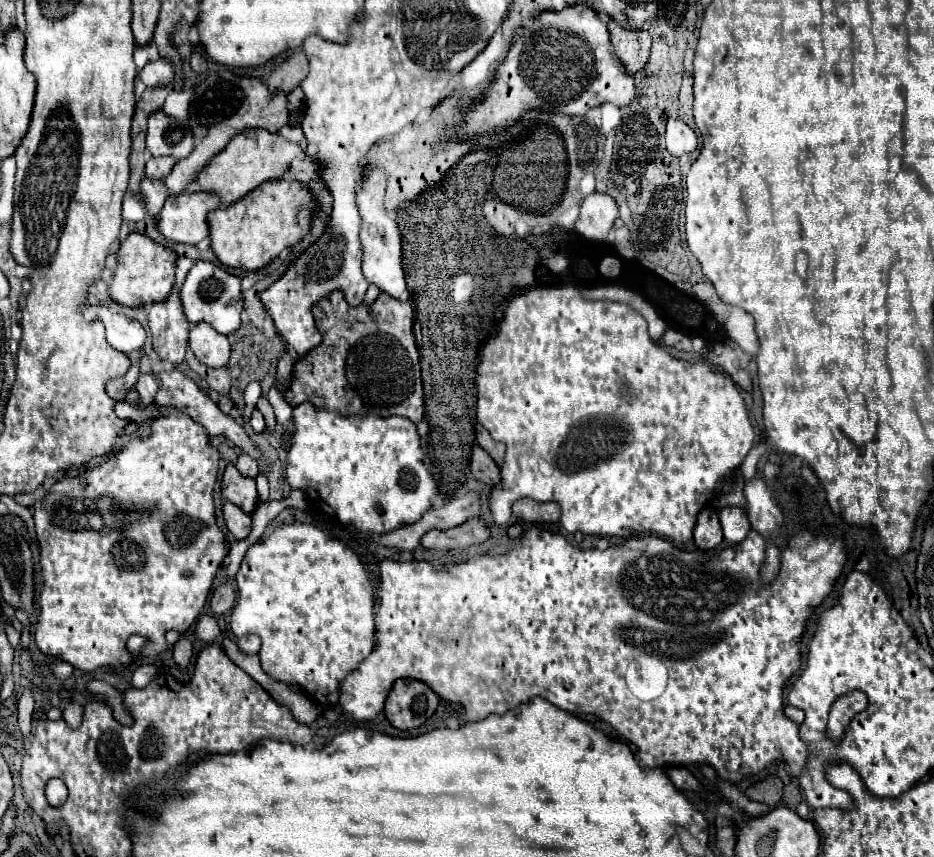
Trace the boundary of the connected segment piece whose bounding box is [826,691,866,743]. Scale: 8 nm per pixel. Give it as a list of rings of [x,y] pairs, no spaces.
[[[852,691],[852,693],[842,695],[830,709],[828,729],[826,729],[828,739],[832,739],[832,743],[838,743],[842,739],[844,731],[848,729],[850,721],[854,719],[854,715],[858,715],[864,709],[866,709],[866,695],[864,693]]]

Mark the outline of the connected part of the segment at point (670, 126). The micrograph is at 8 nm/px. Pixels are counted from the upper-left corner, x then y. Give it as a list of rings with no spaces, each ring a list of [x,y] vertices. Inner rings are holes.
[[[668,119],[666,123],[666,149],[672,155],[692,153],[698,145],[696,133],[680,119]]]

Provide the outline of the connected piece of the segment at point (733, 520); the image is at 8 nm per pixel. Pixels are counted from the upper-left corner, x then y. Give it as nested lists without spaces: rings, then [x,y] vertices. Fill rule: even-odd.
[[[724,507],[720,509],[720,525],[722,525],[722,533],[724,533],[724,539],[728,543],[740,543],[748,531],[750,531],[750,523],[748,523],[748,517],[744,515],[744,509],[740,507]]]

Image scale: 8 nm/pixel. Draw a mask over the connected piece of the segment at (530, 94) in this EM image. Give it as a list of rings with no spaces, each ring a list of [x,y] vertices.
[[[570,5],[562,11],[546,11],[542,13],[532,27],[522,29],[516,33],[514,45],[508,51],[504,63],[498,67],[496,79],[484,93],[484,101],[480,101],[466,117],[466,135],[486,133],[486,131],[500,131],[502,127],[512,125],[526,113],[528,109],[542,107],[542,109],[558,109],[566,115],[582,115],[590,107],[612,103],[616,107],[626,107],[636,97],[634,79],[620,63],[614,53],[614,47],[608,37],[606,23],[598,17],[596,11],[588,5]]]

